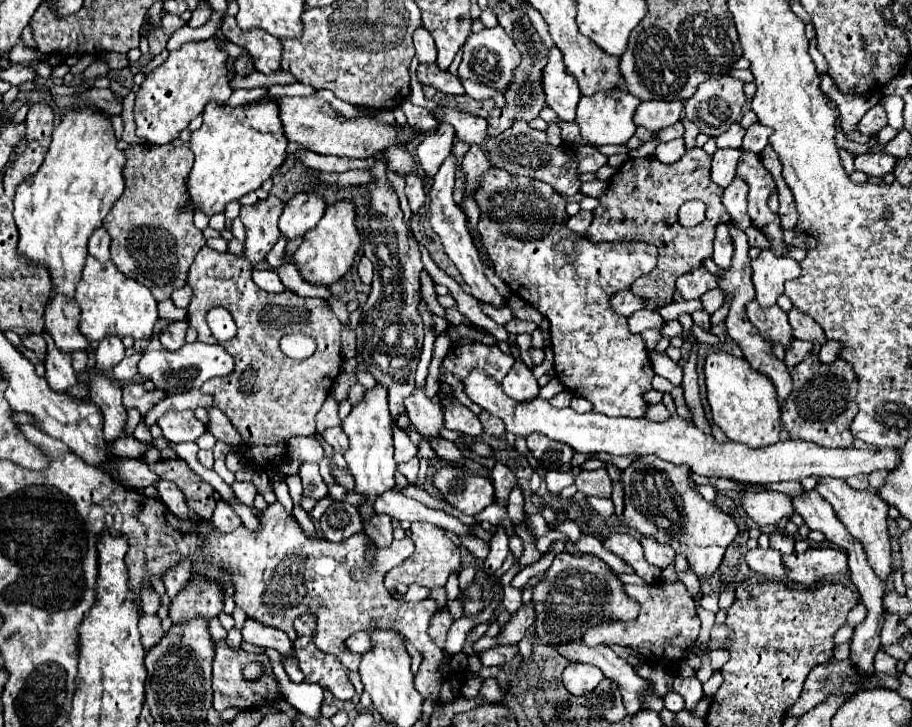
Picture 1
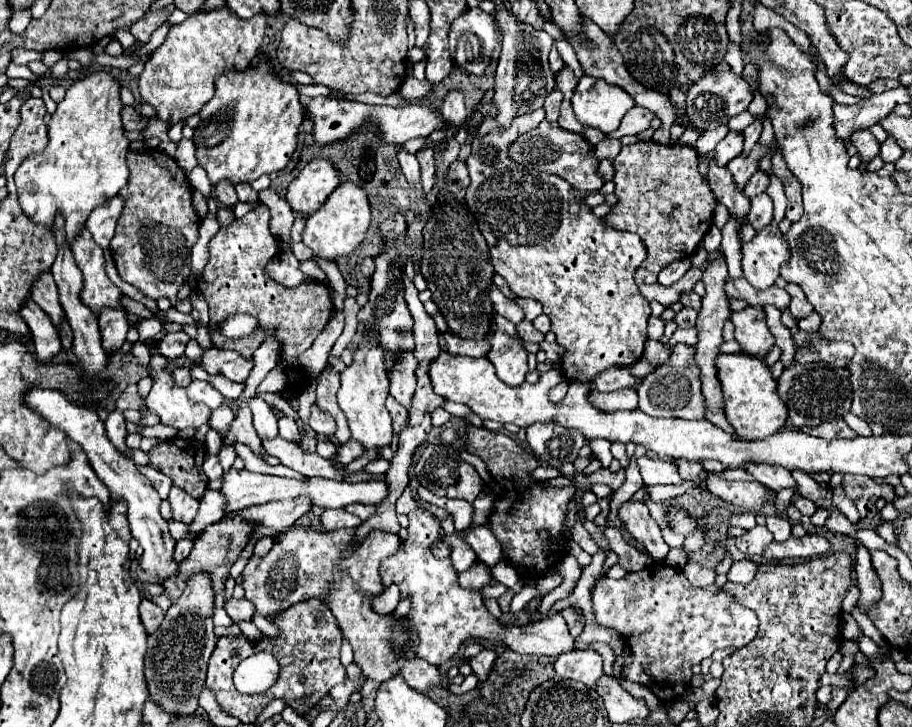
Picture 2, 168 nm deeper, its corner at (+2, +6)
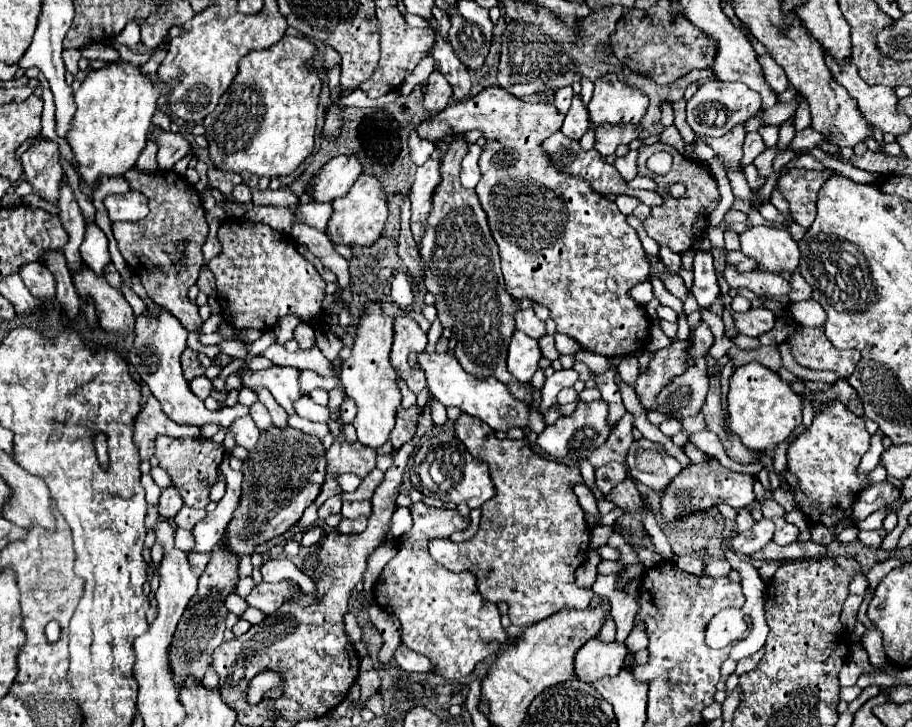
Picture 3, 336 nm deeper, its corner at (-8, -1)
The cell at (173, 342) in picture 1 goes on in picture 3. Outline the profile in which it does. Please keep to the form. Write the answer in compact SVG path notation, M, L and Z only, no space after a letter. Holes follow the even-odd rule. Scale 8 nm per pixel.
M185 350L183 356L181 356L181 366L183 366L183 374L185 374L185 380L193 380L197 376L203 376L205 374L205 368L203 364L199 362L199 356L193 352L193 350Z

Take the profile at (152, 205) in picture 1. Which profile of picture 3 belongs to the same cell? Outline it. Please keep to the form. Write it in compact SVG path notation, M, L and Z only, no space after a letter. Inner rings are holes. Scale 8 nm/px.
M137 168L125 172L131 190L143 192L149 198L149 216L131 224L113 224L113 234L121 256L133 274L137 274L147 290L147 296L165 306L189 330L201 330L199 308L187 298L187 290L197 282L199 268L203 266L201 246L205 244L209 226L199 192L187 186L183 176L163 170L157 174L141 174Z

